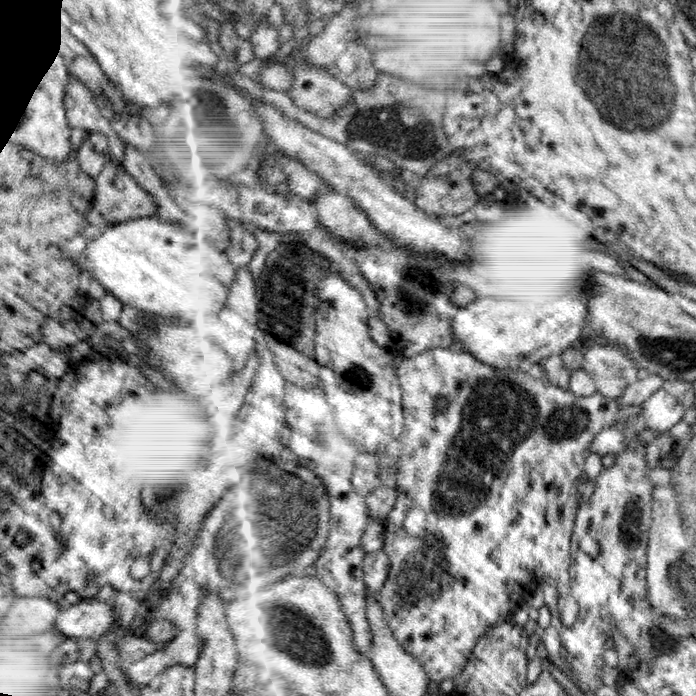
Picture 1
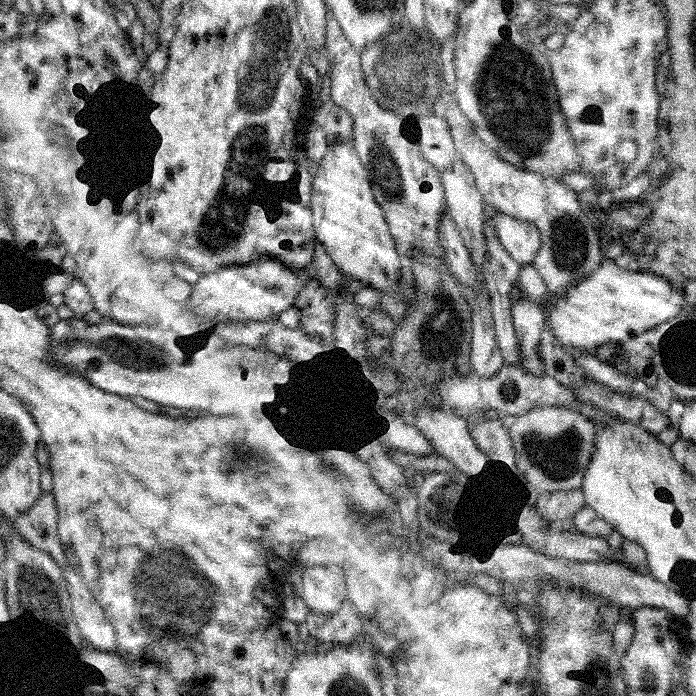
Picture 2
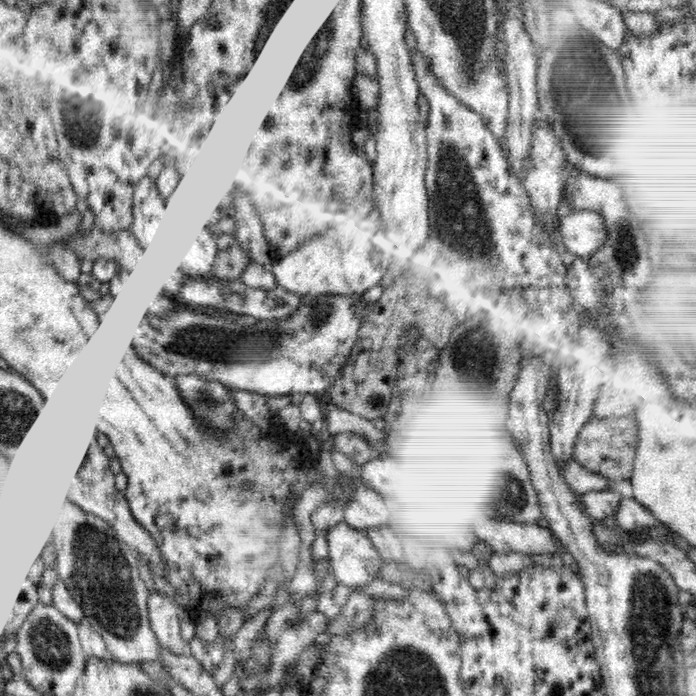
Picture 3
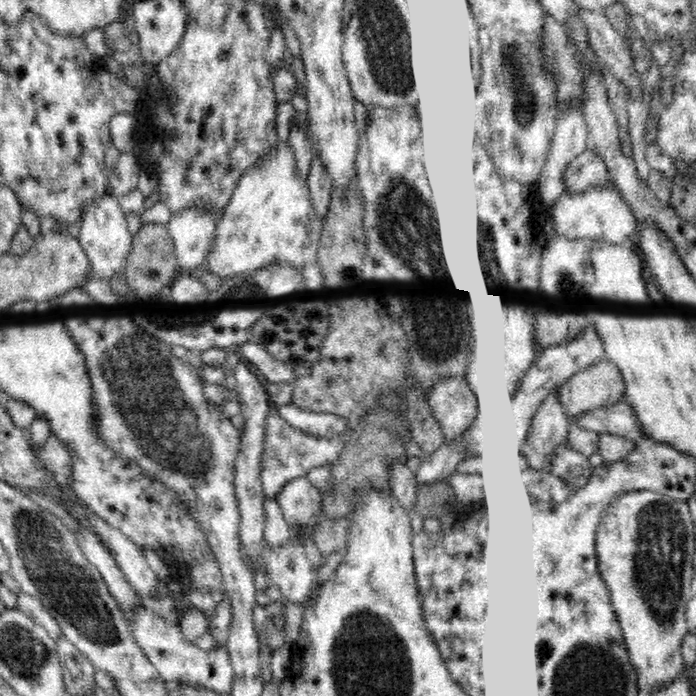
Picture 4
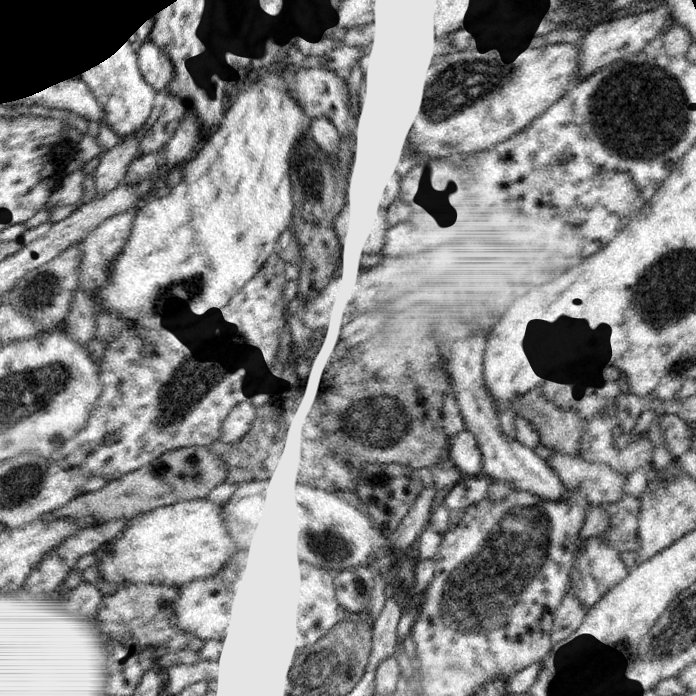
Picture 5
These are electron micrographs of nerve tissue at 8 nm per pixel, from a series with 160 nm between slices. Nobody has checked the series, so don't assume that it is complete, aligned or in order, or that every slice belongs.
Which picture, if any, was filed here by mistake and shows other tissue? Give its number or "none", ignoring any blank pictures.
none

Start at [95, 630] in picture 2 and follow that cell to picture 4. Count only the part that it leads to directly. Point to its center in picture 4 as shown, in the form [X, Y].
[178, 662]

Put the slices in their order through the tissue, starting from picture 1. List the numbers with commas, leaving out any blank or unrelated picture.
1, 2, 3, 4, 5

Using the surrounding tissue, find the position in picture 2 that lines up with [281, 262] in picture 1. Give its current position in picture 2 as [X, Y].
[457, 352]

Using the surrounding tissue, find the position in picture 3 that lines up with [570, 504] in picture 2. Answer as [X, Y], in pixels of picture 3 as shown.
[627, 517]

